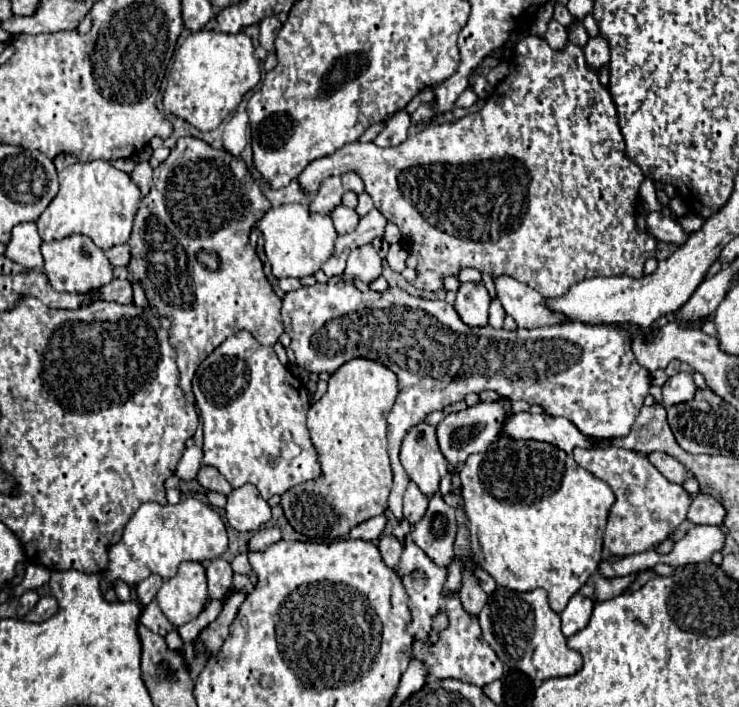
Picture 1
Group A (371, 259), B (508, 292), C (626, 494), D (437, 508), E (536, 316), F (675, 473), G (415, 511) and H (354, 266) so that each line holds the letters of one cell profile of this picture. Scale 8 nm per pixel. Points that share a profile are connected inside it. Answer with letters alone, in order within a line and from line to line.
A H
B E
C
D
F
G

